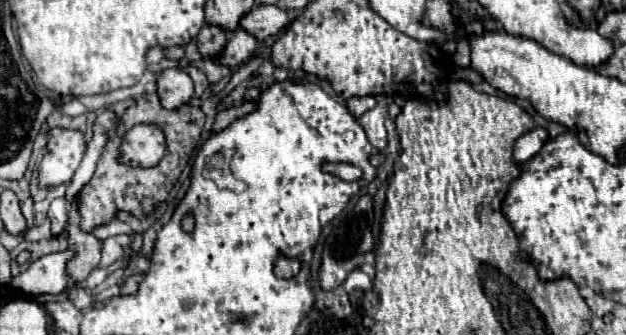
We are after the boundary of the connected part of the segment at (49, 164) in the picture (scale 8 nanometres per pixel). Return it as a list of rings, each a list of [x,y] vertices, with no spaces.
[[[51,128],[47,134],[47,152],[37,166],[39,188],[57,188],[67,184],[73,172],[79,168],[87,150],[87,140],[81,130],[69,128]]]

